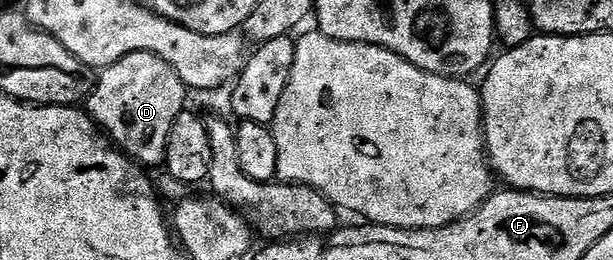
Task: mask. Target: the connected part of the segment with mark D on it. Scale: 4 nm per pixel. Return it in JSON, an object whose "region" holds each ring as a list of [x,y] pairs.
{"region":[[[137,52],[97,73],[84,108],[121,151],[150,169],[166,163],[168,134],[172,134],[172,122],[187,107],[186,95],[186,84],[164,58],[151,52]]]}

